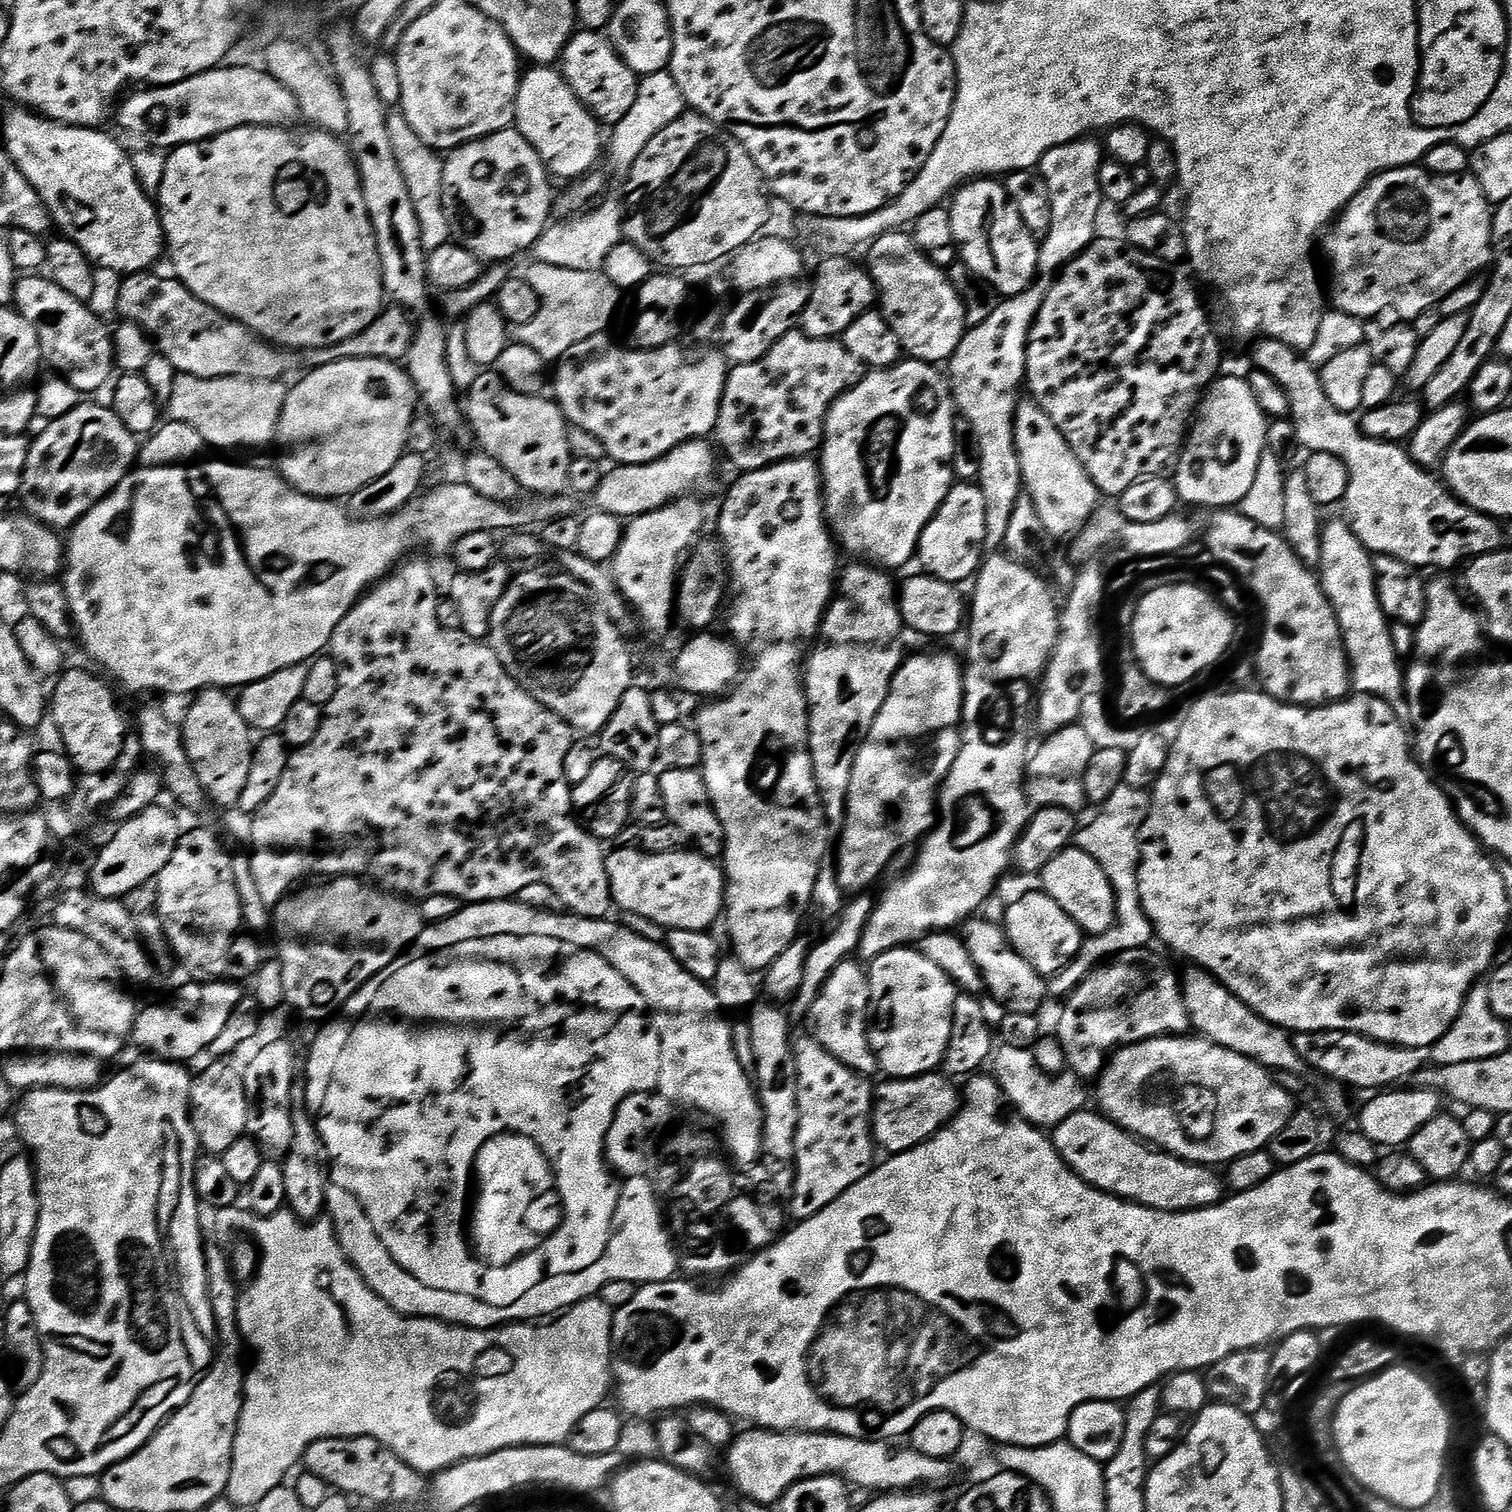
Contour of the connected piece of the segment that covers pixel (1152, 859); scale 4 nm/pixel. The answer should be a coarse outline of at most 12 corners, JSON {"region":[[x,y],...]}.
{"region":[[1189,706],[1155,935],[1431,1049],[1508,884],[1397,709]]}

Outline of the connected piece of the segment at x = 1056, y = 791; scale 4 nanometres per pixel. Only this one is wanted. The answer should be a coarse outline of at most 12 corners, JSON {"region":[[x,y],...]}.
{"region":[[1079,723],[1045,735],[1028,761],[1037,809],[1073,814],[1097,750]]}

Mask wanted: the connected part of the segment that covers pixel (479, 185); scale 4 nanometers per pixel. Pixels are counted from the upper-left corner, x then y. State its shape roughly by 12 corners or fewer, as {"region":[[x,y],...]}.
{"region":[[515,127],[453,148],[445,189],[508,262],[553,219],[548,167]]}

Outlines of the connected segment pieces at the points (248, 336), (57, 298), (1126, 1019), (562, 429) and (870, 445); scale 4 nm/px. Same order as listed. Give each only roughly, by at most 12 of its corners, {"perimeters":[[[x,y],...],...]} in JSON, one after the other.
{"perimeters":[[[155,271],[116,308],[182,376],[284,380],[301,353]],[[40,274],[14,301],[47,367],[81,394],[107,389],[112,332]],[[1149,946],[1063,1001],[1068,1068],[1193,1027],[1181,973]],[[495,370],[466,392],[466,424],[521,489],[560,494],[564,411]],[[911,358],[833,402],[843,551],[913,563],[954,483],[956,402]]]}

